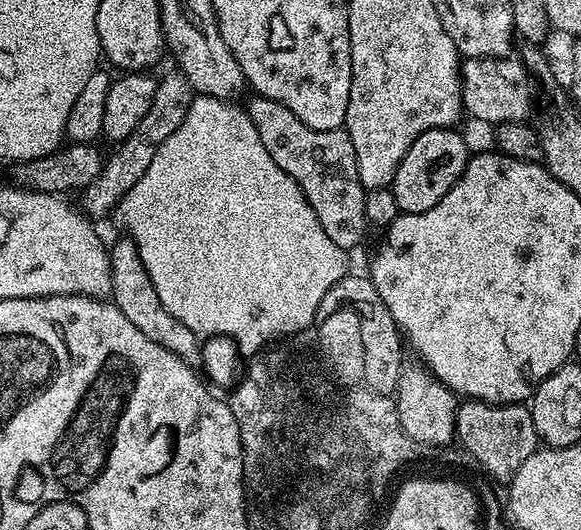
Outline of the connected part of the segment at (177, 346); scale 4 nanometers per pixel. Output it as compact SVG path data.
M122 237L114 247L108 248L108 253L109 272L113 278L111 302L135 325L135 329L146 334L151 341L175 353L189 366L200 366L202 344L199 337L163 309L163 301L159 301L159 293L155 293L155 285L151 285L151 277L145 271L139 249L133 244L133 240Z

